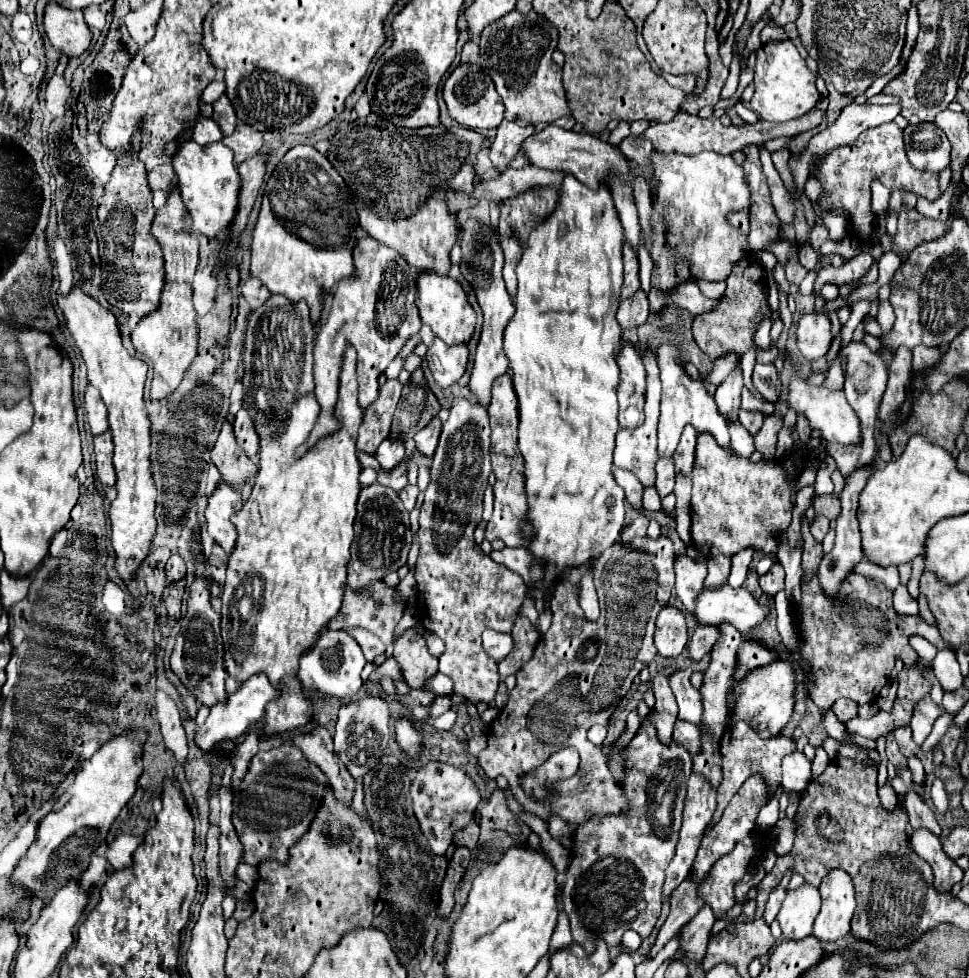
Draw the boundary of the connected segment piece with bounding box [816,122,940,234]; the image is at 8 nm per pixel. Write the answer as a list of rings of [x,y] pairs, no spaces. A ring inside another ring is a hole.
[[[894,122],[868,128],[858,136],[858,140],[852,146],[836,148],[832,154],[828,154],[828,158],[820,162],[820,166],[816,168],[816,178],[822,184],[818,208],[820,210],[842,208],[848,218],[858,218],[860,234],[874,232],[876,214],[872,212],[872,198],[870,198],[870,182],[874,178],[882,180],[882,184],[888,186],[890,190],[912,190],[928,200],[936,200],[940,196],[938,174],[920,172],[910,166],[907,154],[904,152],[902,130]]]

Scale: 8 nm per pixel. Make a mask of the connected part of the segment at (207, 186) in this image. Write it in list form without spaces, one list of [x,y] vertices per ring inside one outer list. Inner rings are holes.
[[[198,116],[196,124],[192,128],[192,140],[180,142],[176,154],[172,156],[172,168],[176,172],[176,186],[180,190],[182,202],[186,204],[186,208],[192,216],[192,230],[212,238],[220,230],[228,228],[236,214],[240,176],[238,176],[236,164],[232,160],[232,150],[228,150],[222,142],[218,142],[218,140],[222,140],[222,132],[212,118]]]

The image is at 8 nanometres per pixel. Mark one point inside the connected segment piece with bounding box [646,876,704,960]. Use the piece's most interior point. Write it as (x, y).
(683, 903)

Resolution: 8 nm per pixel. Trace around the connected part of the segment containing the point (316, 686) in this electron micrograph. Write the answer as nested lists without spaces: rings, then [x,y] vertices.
[[[324,630],[318,640],[314,642],[312,648],[308,648],[300,656],[300,668],[298,668],[298,680],[304,690],[316,690],[326,696],[336,696],[336,698],[352,698],[358,694],[362,688],[362,678],[360,672],[366,664],[364,652],[360,644],[344,630],[330,632]]]

